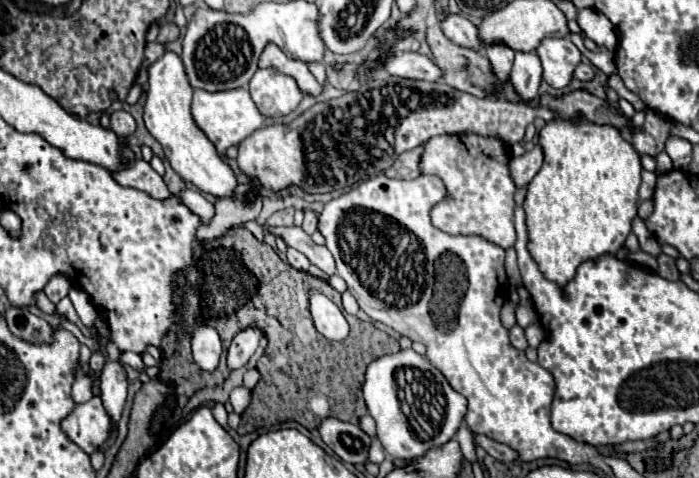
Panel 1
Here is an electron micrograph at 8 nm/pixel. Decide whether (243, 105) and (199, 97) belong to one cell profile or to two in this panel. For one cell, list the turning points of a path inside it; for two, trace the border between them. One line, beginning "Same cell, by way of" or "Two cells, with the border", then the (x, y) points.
Same cell, by way of (222, 98)

